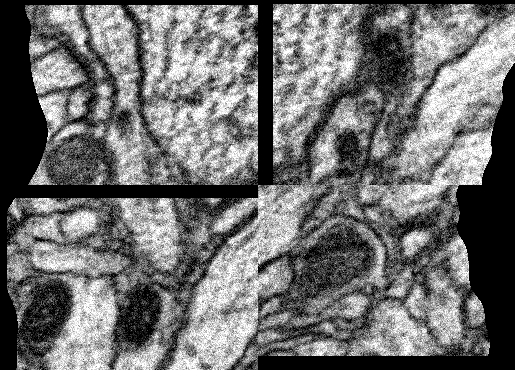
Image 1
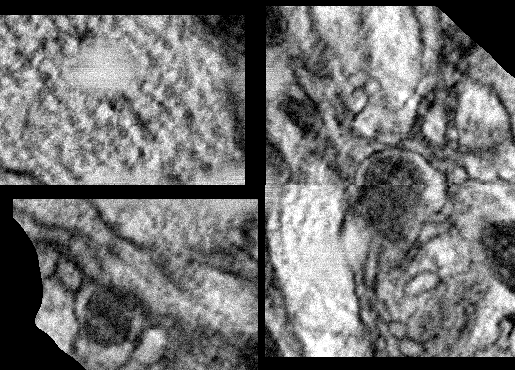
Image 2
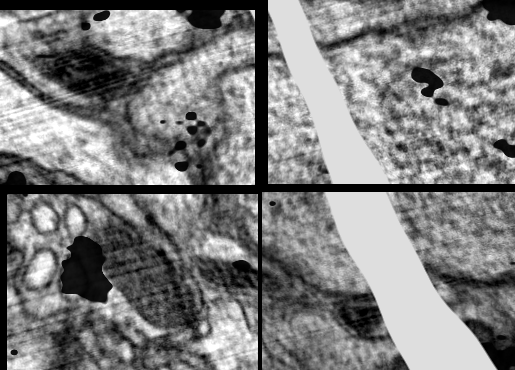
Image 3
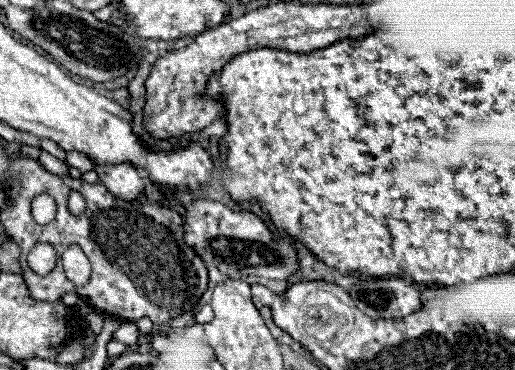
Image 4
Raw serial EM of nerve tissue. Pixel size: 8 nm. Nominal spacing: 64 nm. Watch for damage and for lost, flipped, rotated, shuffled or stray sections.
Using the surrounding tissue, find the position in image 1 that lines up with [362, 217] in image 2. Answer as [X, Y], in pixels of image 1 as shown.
[289, 271]

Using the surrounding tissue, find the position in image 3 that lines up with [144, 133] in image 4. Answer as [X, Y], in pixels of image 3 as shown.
[126, 151]

